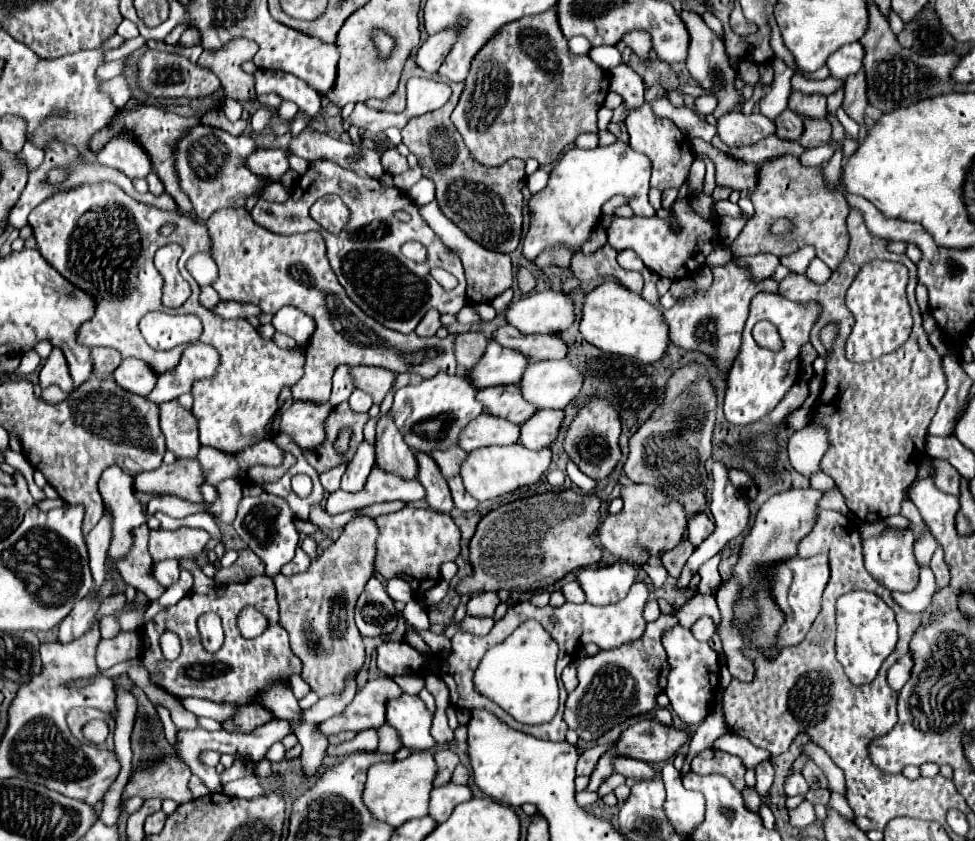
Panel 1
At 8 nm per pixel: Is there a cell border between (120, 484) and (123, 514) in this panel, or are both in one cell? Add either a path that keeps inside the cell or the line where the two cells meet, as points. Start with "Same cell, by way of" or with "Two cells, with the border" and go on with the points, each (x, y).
Same cell, by way of (124, 499)

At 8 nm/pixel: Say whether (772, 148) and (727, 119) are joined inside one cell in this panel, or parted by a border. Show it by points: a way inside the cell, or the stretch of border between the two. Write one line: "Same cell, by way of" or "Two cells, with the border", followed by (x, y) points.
Two cells, with the border (717, 133), (720, 136), (720, 140), (729, 147), (749, 146), (762, 138), (775, 135)

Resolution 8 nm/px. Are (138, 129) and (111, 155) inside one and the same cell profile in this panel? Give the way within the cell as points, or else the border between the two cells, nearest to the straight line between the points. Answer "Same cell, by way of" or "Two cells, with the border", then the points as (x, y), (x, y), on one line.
Two cells, with the border (96, 155), (115, 137), (130, 135), (144, 149), (144, 152), (148, 153), (149, 159), (152, 161), (152, 172)

